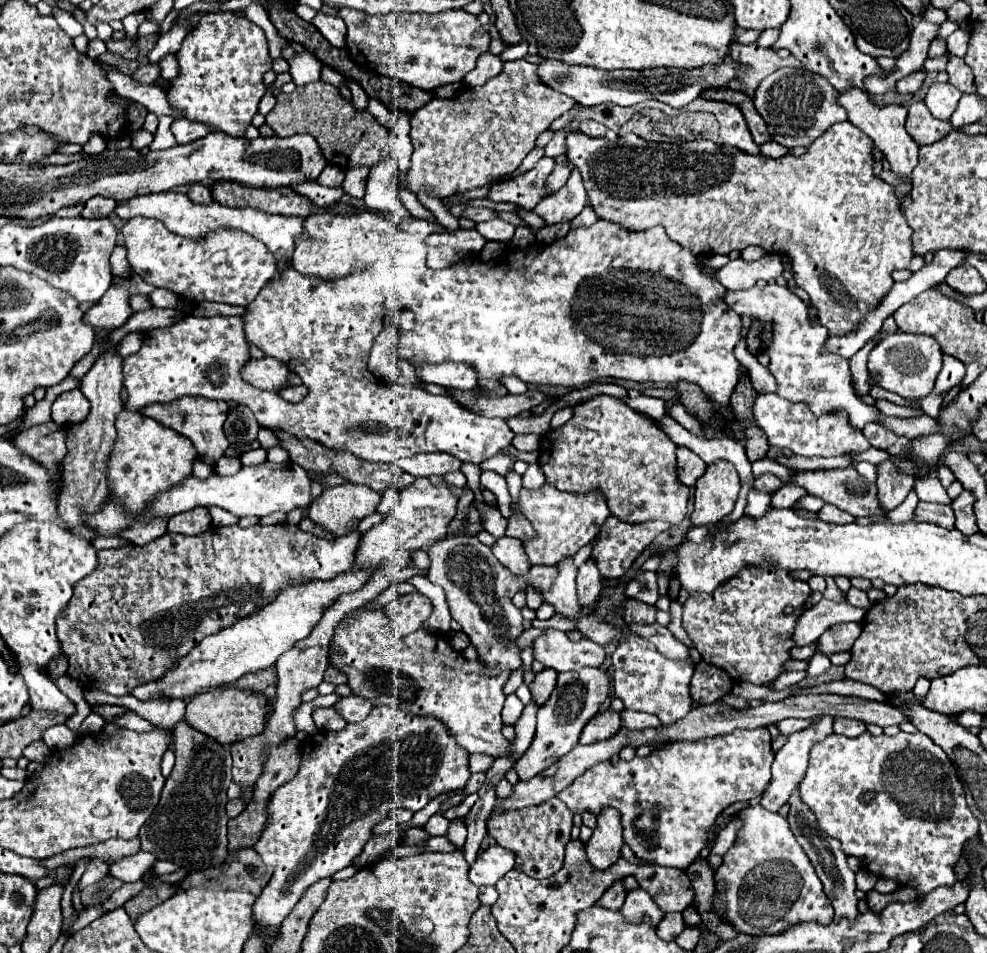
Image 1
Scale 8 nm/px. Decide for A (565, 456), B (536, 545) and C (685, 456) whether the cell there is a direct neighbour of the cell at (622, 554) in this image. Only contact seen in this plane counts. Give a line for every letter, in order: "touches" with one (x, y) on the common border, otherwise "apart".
A: touches (640, 522)
B: touches (602, 528)
C: apart

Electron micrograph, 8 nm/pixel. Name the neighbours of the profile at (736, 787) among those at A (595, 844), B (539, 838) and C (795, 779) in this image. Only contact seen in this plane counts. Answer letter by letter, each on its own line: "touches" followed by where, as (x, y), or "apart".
A: touches (621, 819)
B: touches (564, 803)
C: touches (770, 774)

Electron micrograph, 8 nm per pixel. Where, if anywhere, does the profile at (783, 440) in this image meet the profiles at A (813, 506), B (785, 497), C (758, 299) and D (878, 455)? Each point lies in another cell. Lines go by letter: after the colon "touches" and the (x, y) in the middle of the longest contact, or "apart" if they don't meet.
A: apart
B: apart
C: touches (814, 414)
D: touches (862, 451)

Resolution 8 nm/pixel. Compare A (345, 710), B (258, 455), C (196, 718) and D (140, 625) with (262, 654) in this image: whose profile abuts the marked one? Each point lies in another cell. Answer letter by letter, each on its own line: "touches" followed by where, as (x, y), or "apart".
A: apart
B: apart
C: touches (220, 686)
D: touches (236, 622)

